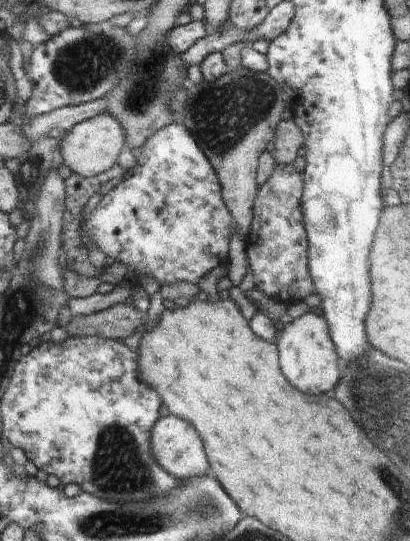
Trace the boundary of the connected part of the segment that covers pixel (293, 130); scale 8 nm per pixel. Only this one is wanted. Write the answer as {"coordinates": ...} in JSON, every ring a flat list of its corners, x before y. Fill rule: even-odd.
{"coordinates":[[293,118,279,121,274,130,274,137,275,149,271,154,277,164,293,163,299,154,299,148,304,146,303,133]]}

